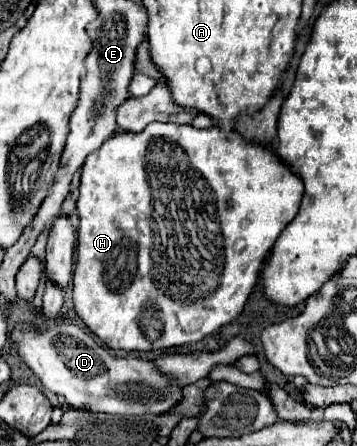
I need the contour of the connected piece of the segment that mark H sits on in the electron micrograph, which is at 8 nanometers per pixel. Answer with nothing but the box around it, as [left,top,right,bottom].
[73,123,303,351]

